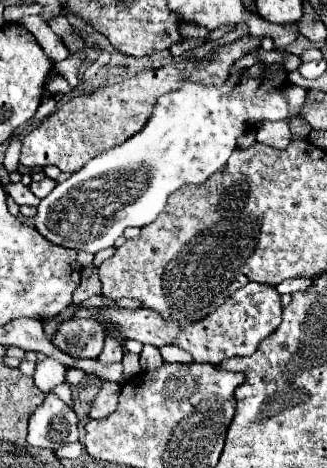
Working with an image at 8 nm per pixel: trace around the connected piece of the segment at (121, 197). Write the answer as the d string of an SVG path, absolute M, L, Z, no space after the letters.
M263 65L259 75L249 75L247 67L231 73L223 85L185 83L181 89L159 97L147 125L125 143L111 147L91 159L83 169L59 183L37 207L35 229L51 243L63 245L75 251L97 253L113 247L115 239L123 235L127 227L145 227L163 211L167 197L187 183L203 183L215 171L227 165L227 159L237 149L237 137L251 131L261 121L283 121L291 115L301 115L311 99L305 99L297 113L291 113L285 91L289 89L287 69L283 65Z

